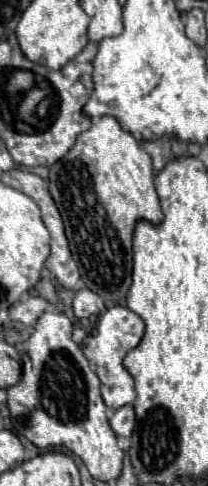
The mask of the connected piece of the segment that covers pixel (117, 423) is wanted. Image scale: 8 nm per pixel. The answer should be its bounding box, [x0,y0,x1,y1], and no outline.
[109,404,135,436]

